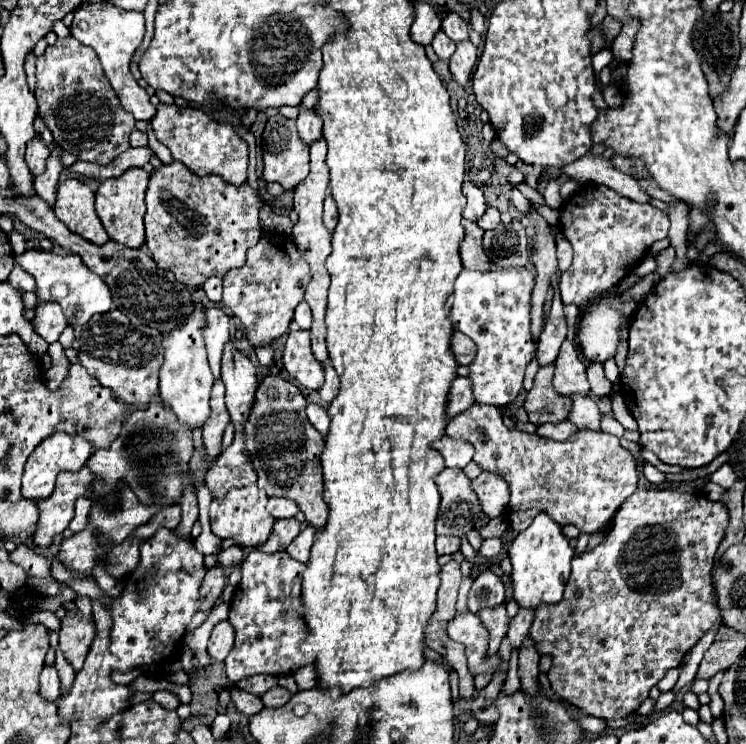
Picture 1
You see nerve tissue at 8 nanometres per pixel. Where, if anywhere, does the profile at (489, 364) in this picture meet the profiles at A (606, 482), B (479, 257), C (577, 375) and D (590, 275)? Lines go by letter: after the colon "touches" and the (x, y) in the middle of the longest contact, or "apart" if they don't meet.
A: touches (488, 404)
B: touches (477, 269)
C: apart
D: apart

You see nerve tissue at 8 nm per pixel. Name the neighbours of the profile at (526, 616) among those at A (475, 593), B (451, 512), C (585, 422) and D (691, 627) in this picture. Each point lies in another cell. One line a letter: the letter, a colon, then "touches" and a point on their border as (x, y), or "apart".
A: apart
B: apart
C: apart
D: touches (531, 623)

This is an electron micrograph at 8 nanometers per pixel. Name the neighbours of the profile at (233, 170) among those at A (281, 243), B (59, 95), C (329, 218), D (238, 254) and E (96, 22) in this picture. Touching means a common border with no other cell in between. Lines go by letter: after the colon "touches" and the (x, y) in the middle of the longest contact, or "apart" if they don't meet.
A: apart
B: apart
C: apart
D: touches (208, 175)
E: touches (154, 114)

